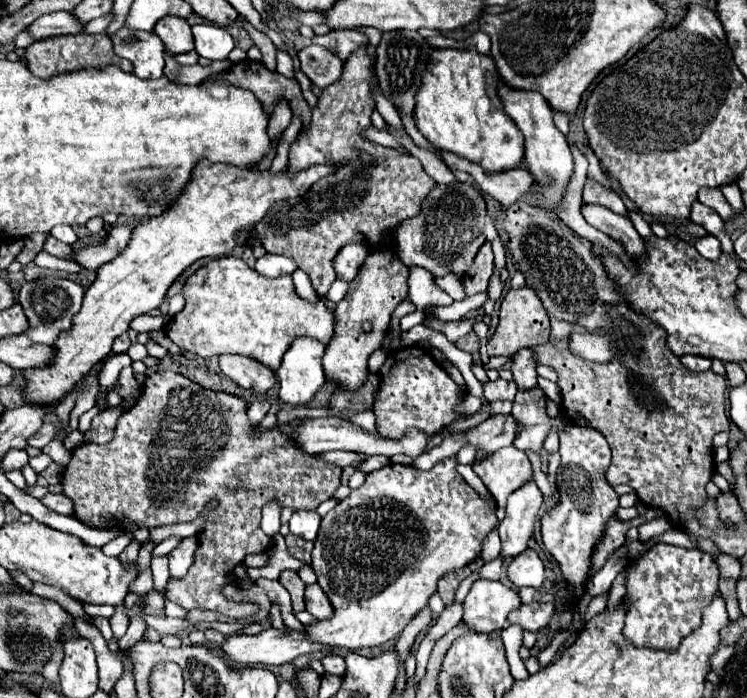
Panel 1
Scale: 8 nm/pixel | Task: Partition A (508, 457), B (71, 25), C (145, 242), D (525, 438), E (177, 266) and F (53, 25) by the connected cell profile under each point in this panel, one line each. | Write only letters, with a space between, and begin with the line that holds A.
A
B F
C E
D

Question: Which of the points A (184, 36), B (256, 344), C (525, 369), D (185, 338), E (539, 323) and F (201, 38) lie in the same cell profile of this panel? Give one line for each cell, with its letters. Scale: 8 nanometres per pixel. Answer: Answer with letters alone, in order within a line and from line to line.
A
B D
C
E
F

